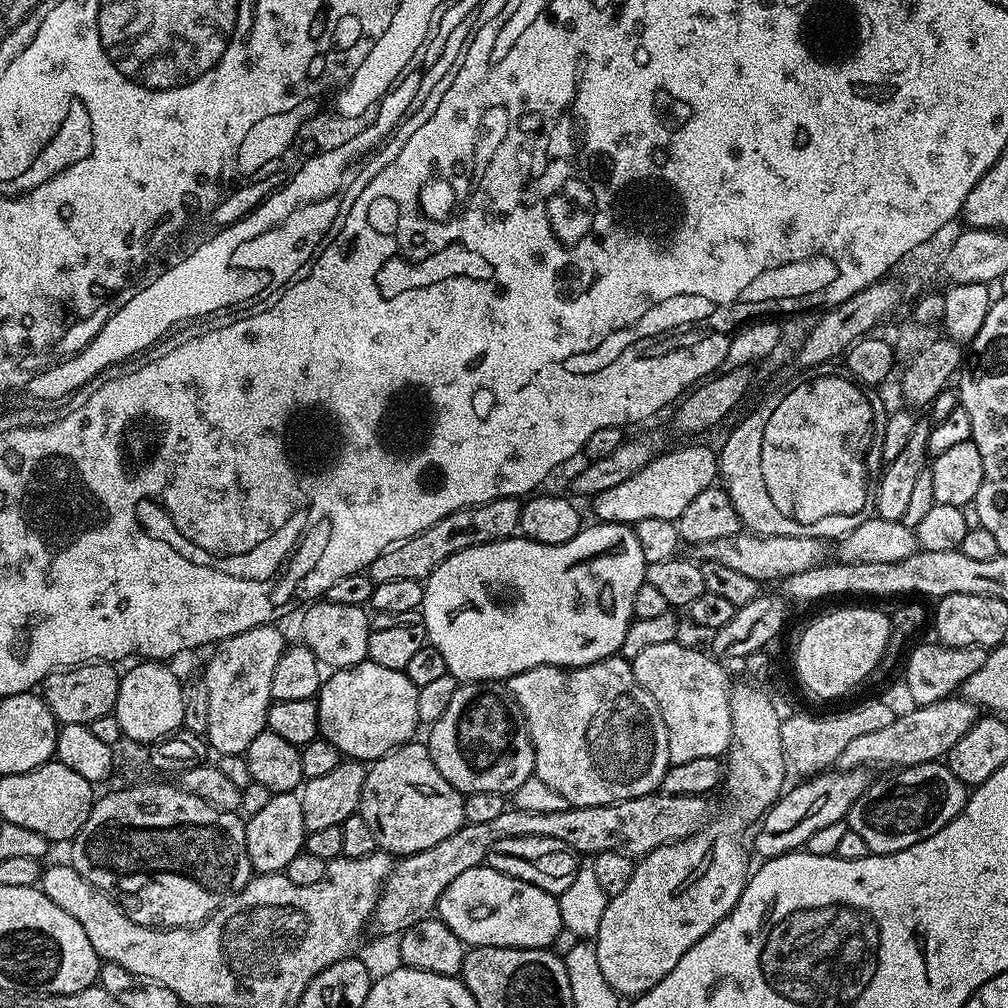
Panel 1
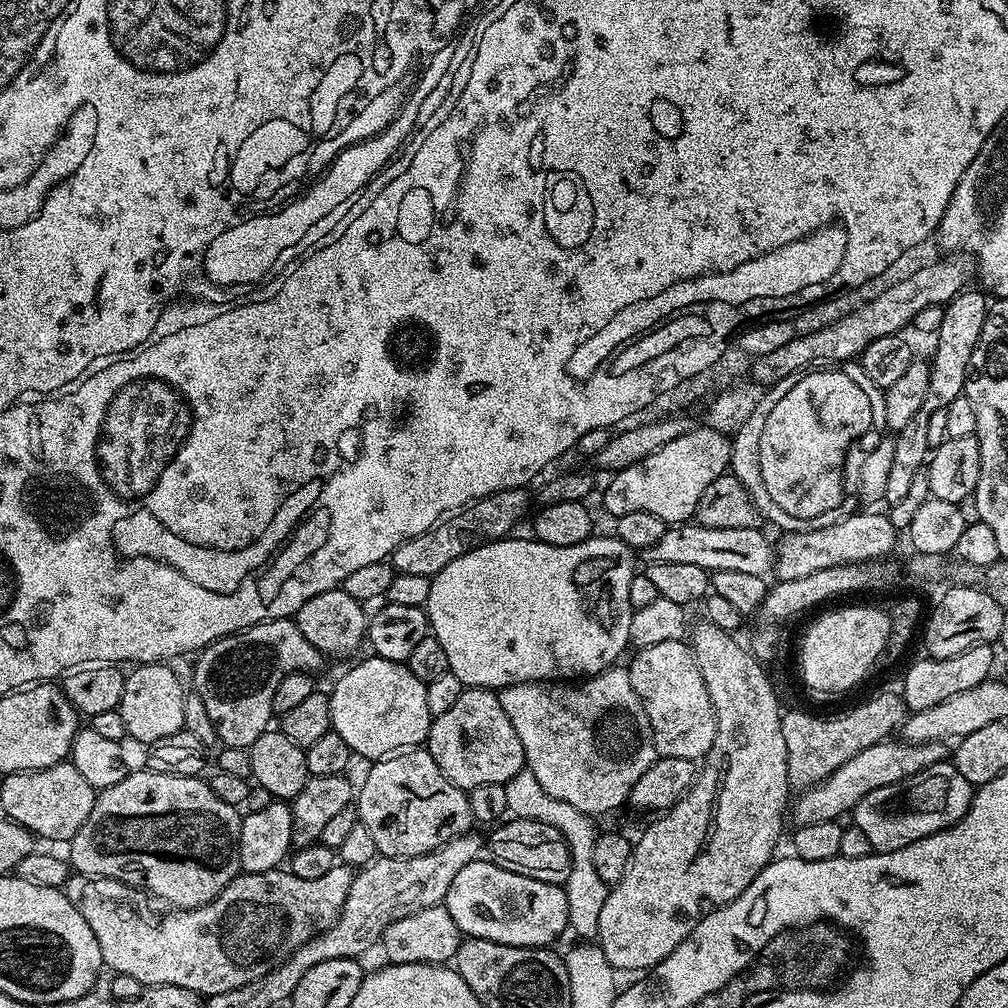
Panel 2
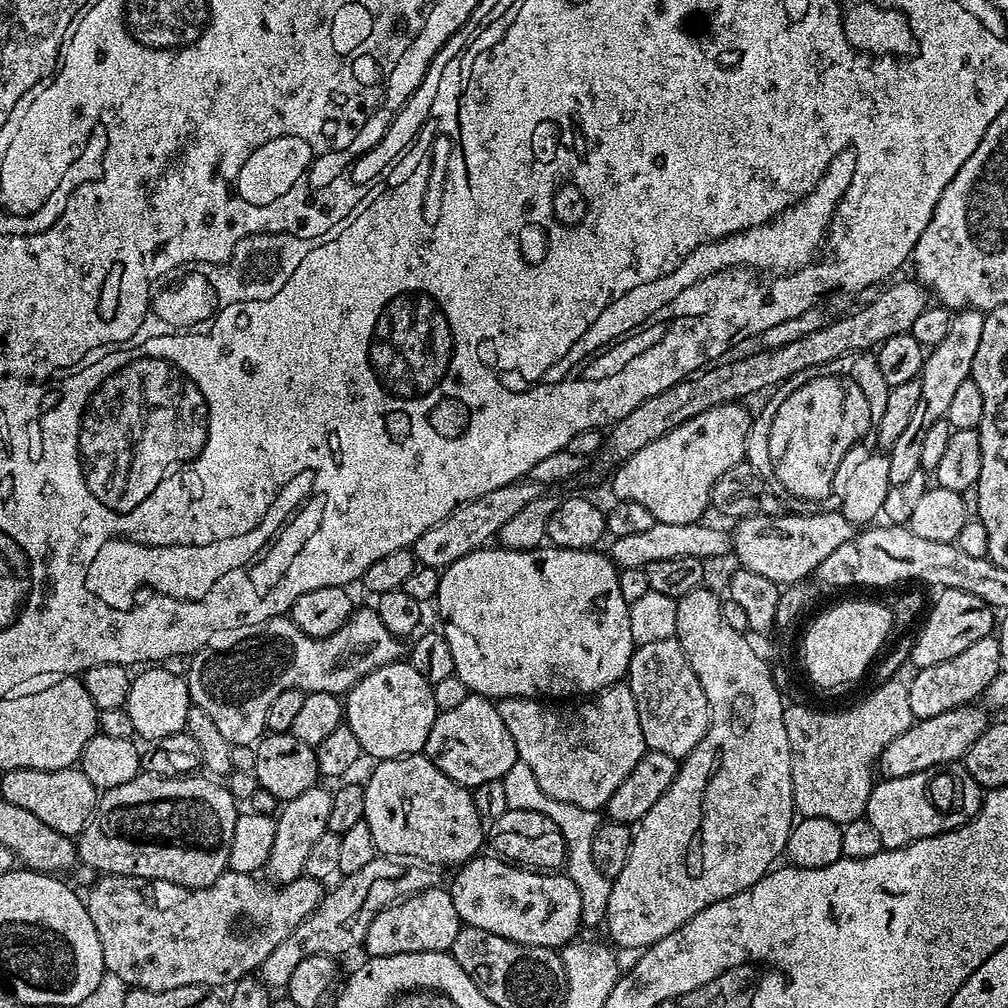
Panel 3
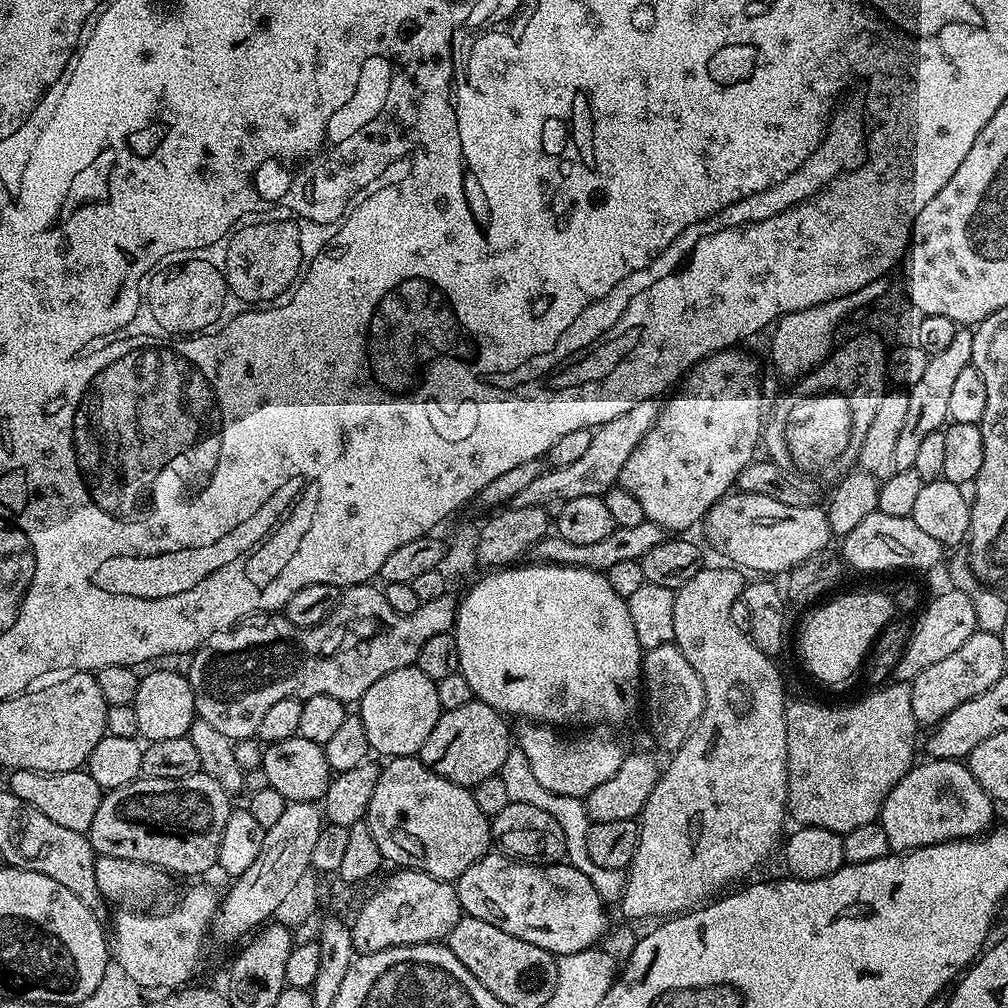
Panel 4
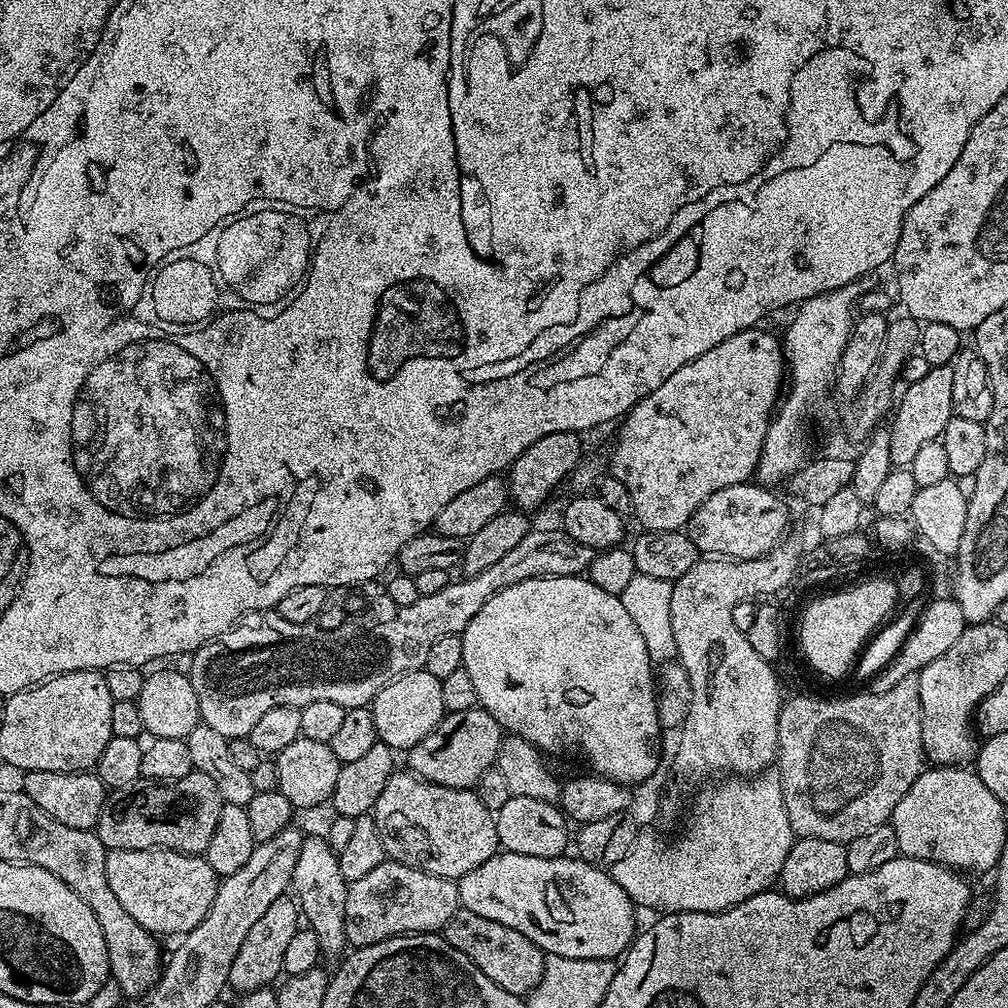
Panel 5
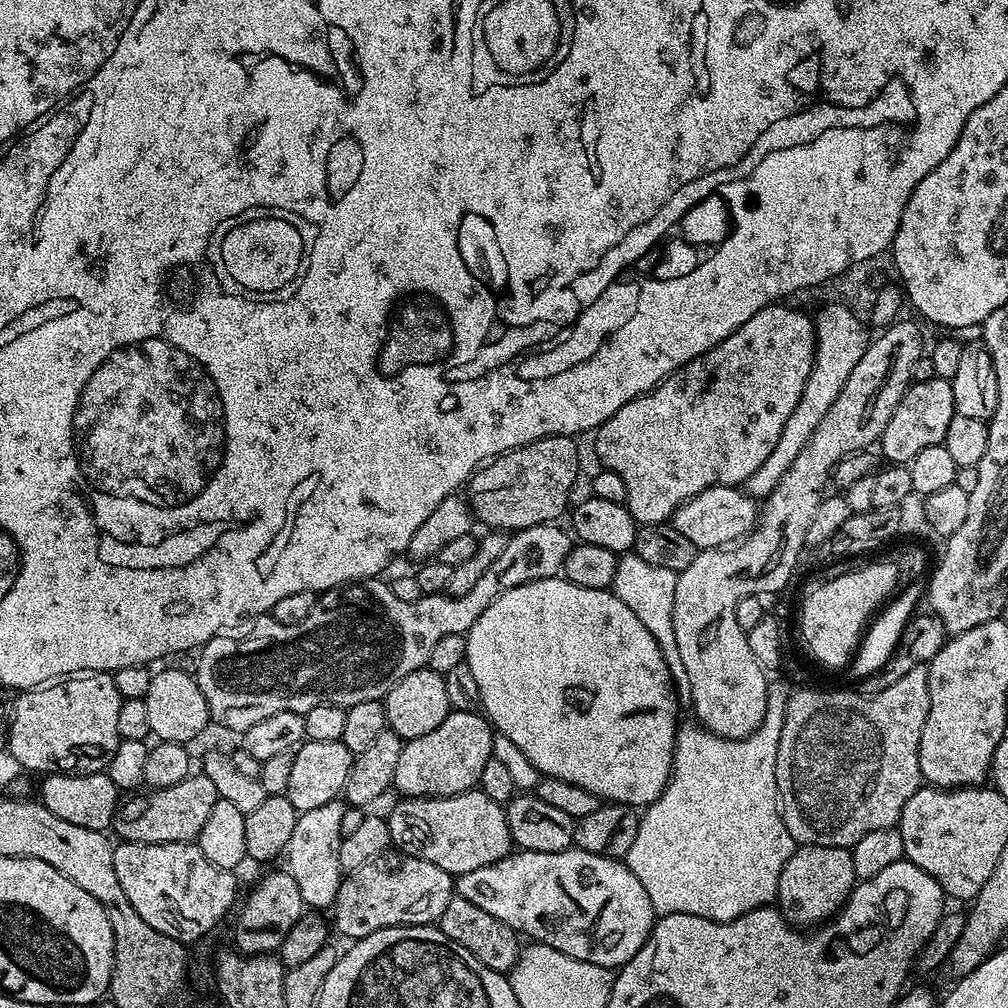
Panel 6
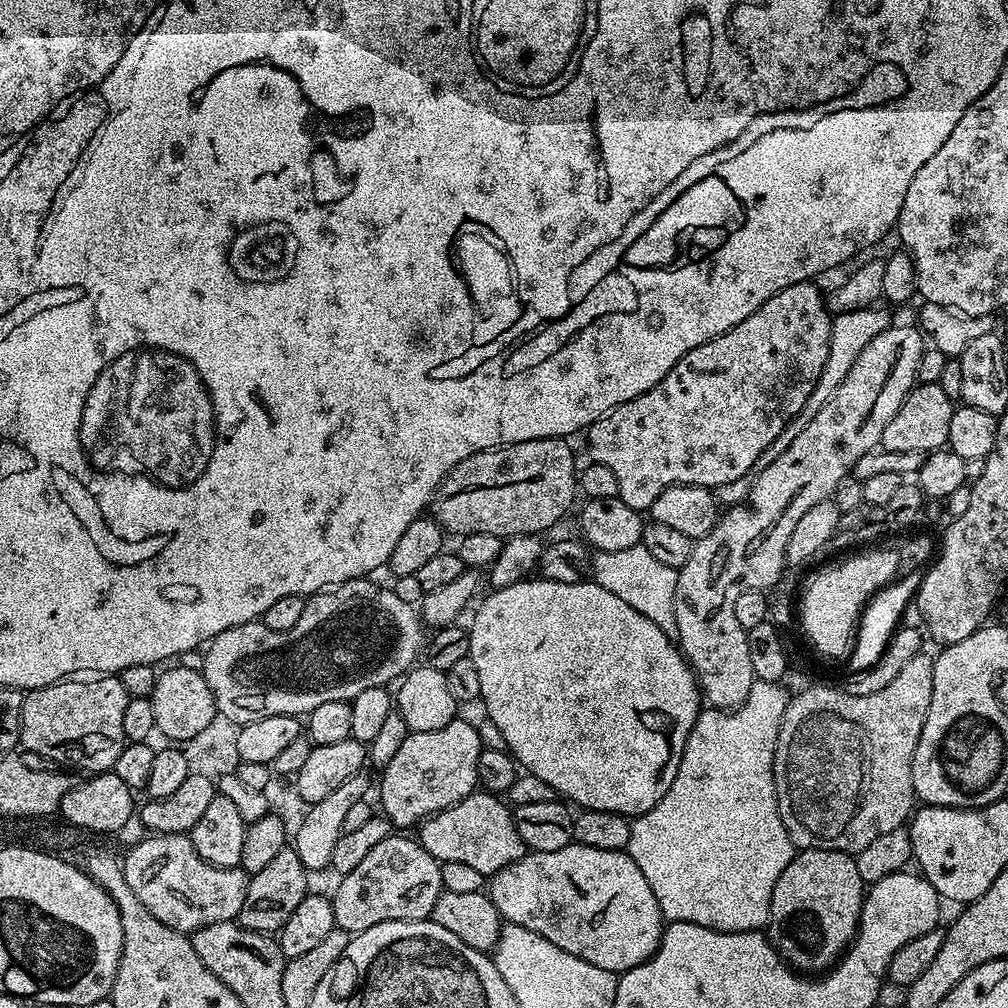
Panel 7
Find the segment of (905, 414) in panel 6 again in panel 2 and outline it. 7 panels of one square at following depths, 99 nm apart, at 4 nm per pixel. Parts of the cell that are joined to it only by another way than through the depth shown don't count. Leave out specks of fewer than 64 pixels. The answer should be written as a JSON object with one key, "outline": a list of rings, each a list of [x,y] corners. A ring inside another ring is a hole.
{"outline":[[[965,290],[957,294],[949,304],[943,305],[942,326],[934,334],[936,349],[930,355],[930,390],[926,394],[926,402],[922,402],[922,410],[910,418],[910,422],[901,432],[894,436],[894,462],[890,466],[890,475],[886,481],[885,505],[897,504],[905,496],[914,474],[918,474],[927,465],[930,449],[926,442],[926,422],[930,422],[930,414],[934,410],[948,408],[954,398],[964,391],[964,383],[968,377],[970,358],[974,354],[974,346],[978,346],[978,338],[982,334],[982,326],[988,317],[990,307],[985,293],[980,290]]]}

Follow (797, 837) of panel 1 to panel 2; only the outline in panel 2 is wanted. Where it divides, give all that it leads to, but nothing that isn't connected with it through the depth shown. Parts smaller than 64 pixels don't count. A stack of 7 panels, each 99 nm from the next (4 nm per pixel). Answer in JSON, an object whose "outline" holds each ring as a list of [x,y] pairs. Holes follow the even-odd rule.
{"outline":[[[900,738],[880,740],[874,746],[866,746],[866,750],[842,762],[842,766],[834,770],[834,774],[812,788],[803,789],[797,795],[800,796],[797,800],[795,797],[790,808],[791,823],[793,820],[793,825],[810,826],[810,822],[839,821],[840,815],[843,812],[851,813],[858,801],[870,794],[870,790],[878,790],[878,786],[894,786],[894,782],[908,780],[914,774],[941,763],[945,759],[944,748],[945,745],[941,742],[910,744]]]}

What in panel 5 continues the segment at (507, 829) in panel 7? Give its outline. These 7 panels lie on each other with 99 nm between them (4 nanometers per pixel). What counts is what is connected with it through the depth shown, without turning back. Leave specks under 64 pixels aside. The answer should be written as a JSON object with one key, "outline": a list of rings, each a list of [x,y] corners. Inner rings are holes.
{"outline":[[[408,770],[392,773],[386,782],[386,790],[378,794],[374,815],[378,834],[382,834],[382,846],[387,859],[397,860],[411,868],[421,868],[423,872],[435,876],[445,876],[448,880],[459,881],[461,876],[470,874],[474,866],[482,866],[482,862],[495,856],[500,848],[495,815],[486,806],[482,806],[475,790],[432,784]]]}

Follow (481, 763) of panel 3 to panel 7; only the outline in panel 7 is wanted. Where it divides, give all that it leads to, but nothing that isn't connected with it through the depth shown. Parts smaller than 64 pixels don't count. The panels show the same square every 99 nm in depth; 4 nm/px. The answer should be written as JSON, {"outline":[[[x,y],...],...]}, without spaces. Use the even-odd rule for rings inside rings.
{"outline":[[[463,718],[451,720],[442,730],[409,732],[398,754],[390,758],[383,768],[380,780],[380,808],[389,825],[396,830],[412,830],[429,816],[438,814],[466,798],[478,788],[478,758],[480,757],[479,730],[475,723],[467,724]]]}

